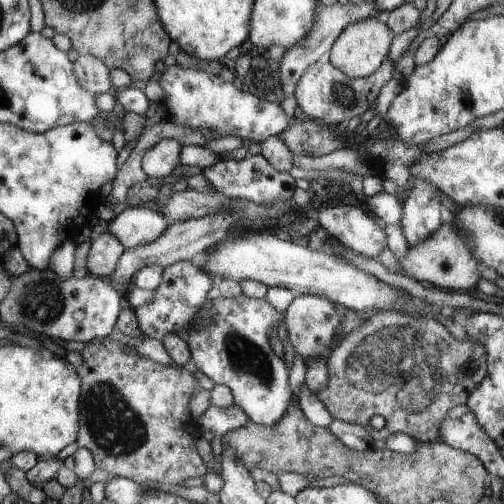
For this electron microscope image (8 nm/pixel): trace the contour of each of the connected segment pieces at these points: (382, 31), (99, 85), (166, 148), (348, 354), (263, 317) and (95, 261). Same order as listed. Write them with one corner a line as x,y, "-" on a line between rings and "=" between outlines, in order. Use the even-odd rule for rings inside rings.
367,19
350,24
341,36
330,46
328,61
350,79
373,75
388,58
388,48
396,36
385,24
384,19
=
80,55
74,65
76,66
77,80
95,96
114,92
110,83
111,69
105,64
105,61
91,55
=
172,138
162,139
150,148
142,162
143,172
159,180
178,172
181,164
182,142
=
390,310
376,312
357,330
350,332
346,337
342,337
339,345
327,360
327,370
329,373
328,387
324,391
316,394
317,398
326,406
332,419
361,425
372,436
373,440
386,440
387,437
393,436
394,434
403,433
414,438
418,443
424,443
427,441
440,441
439,436
441,435
441,427
446,416
449,416
449,413
458,406
466,405
470,397
470,392
473,392
477,388
477,385
486,378
487,359
485,347
479,341
469,338
465,342
459,342
442,324
440,324
440,322
437,322
436,320
430,320
428,317
404,316
400,311
-
374,415
382,416
382,418
384,418
386,421
384,429
376,430
370,426
369,421
=
244,294
238,298
214,298
213,307
205,312
205,319
190,327
184,334
191,360
196,367
216,385
226,386
234,396
234,403
247,415
251,423
269,426
281,420
290,408
292,392
288,386
288,370
282,359
272,352
270,336
278,329
280,322
285,320
285,312
281,312
264,299
246,297
=
111,233
97,235
88,254
87,270
94,277
110,277
127,249

